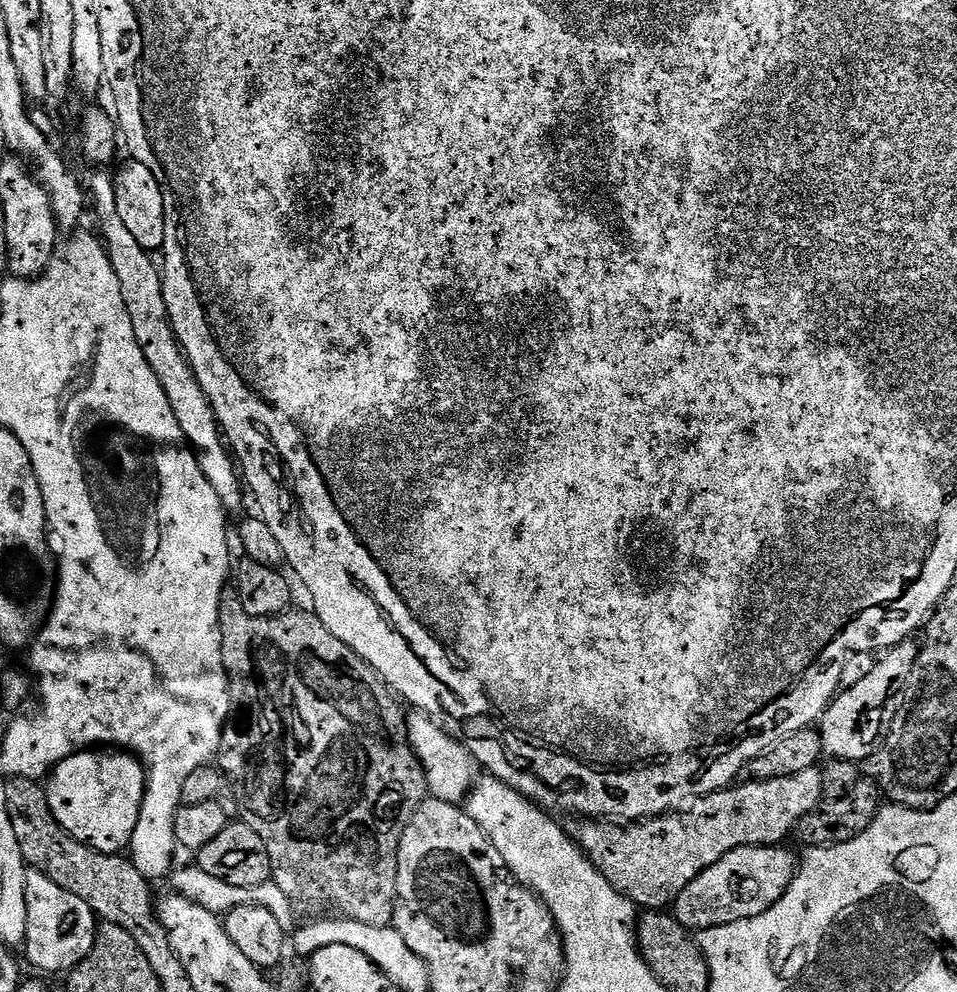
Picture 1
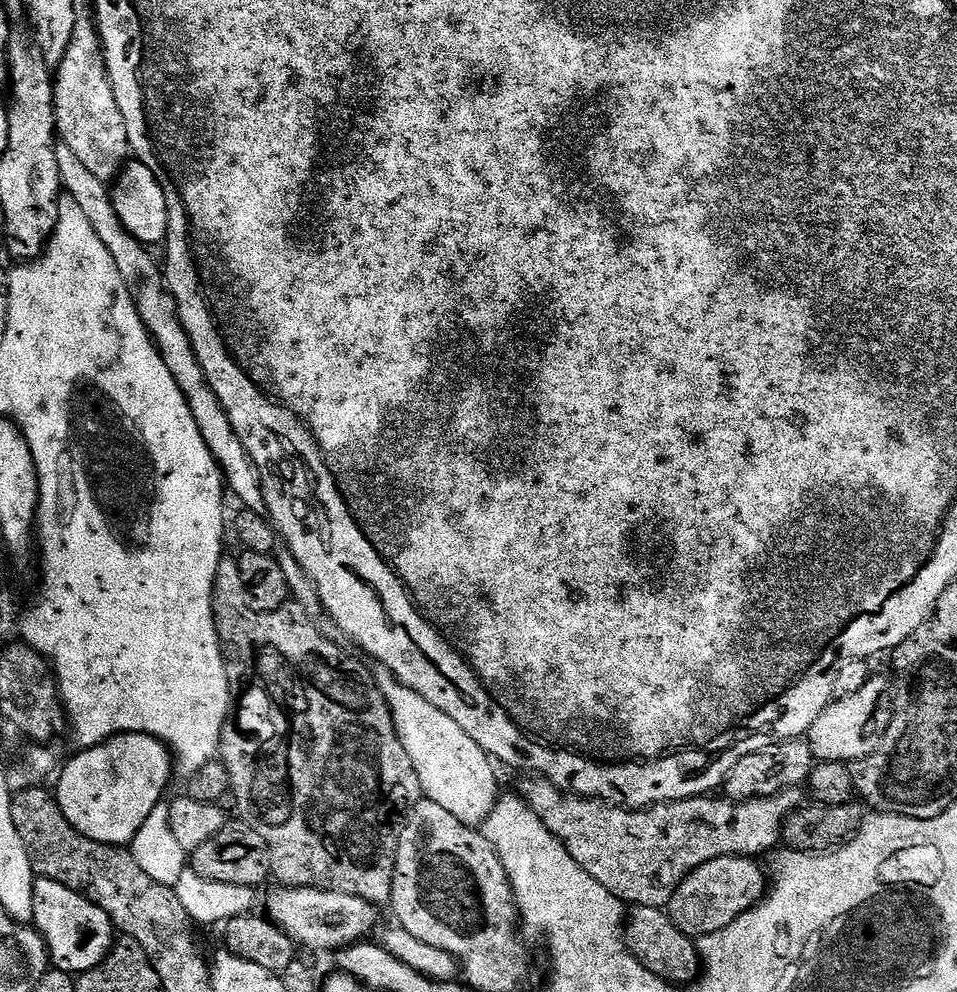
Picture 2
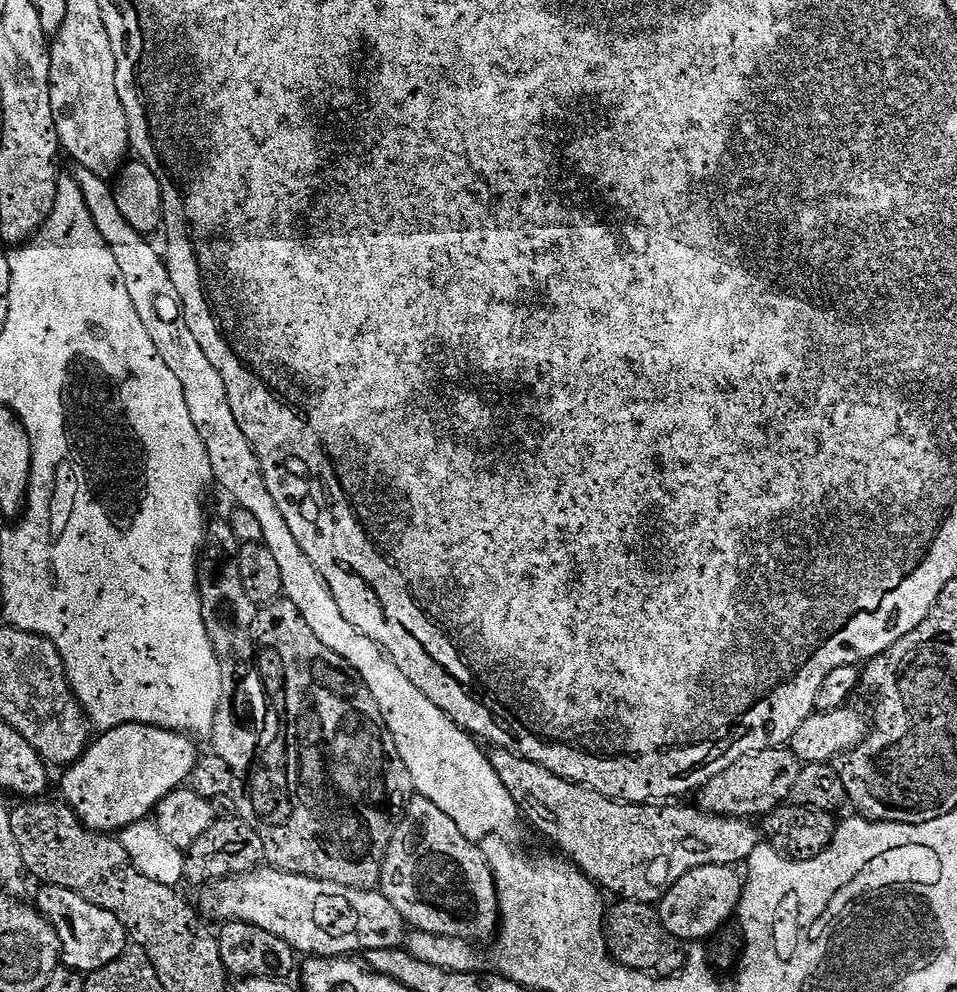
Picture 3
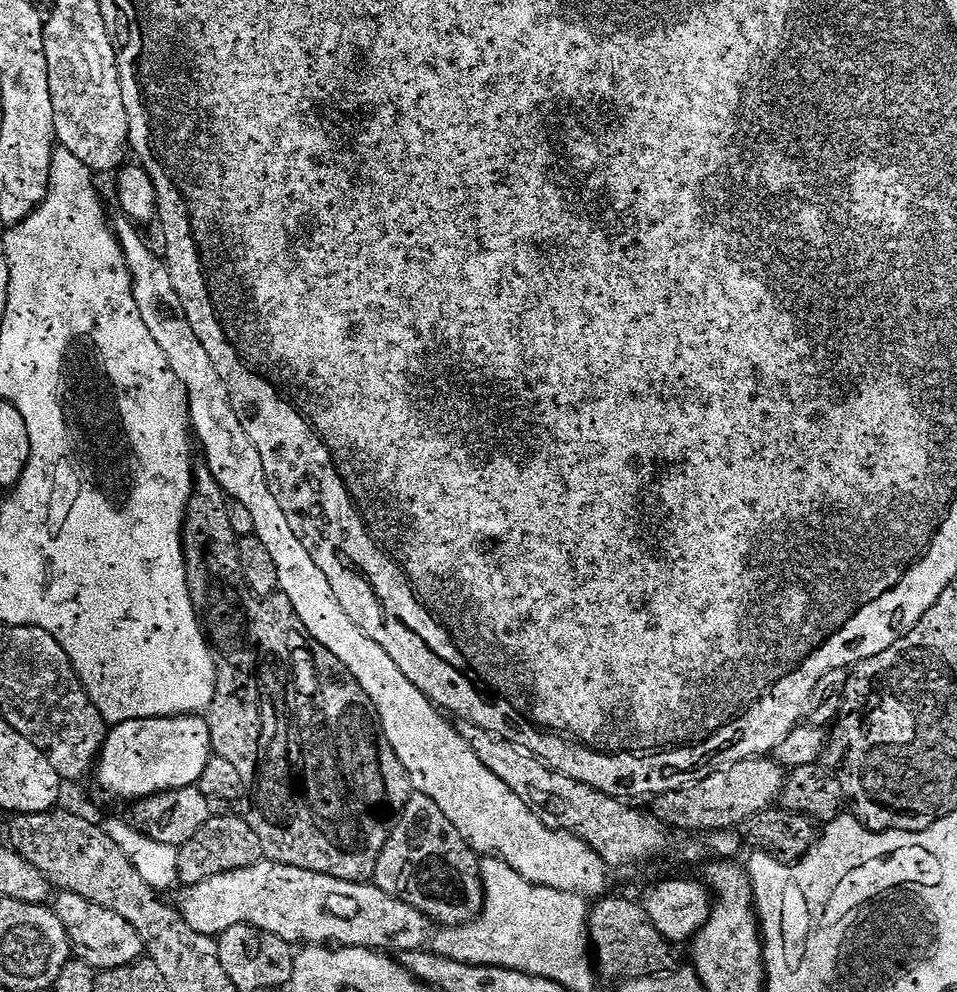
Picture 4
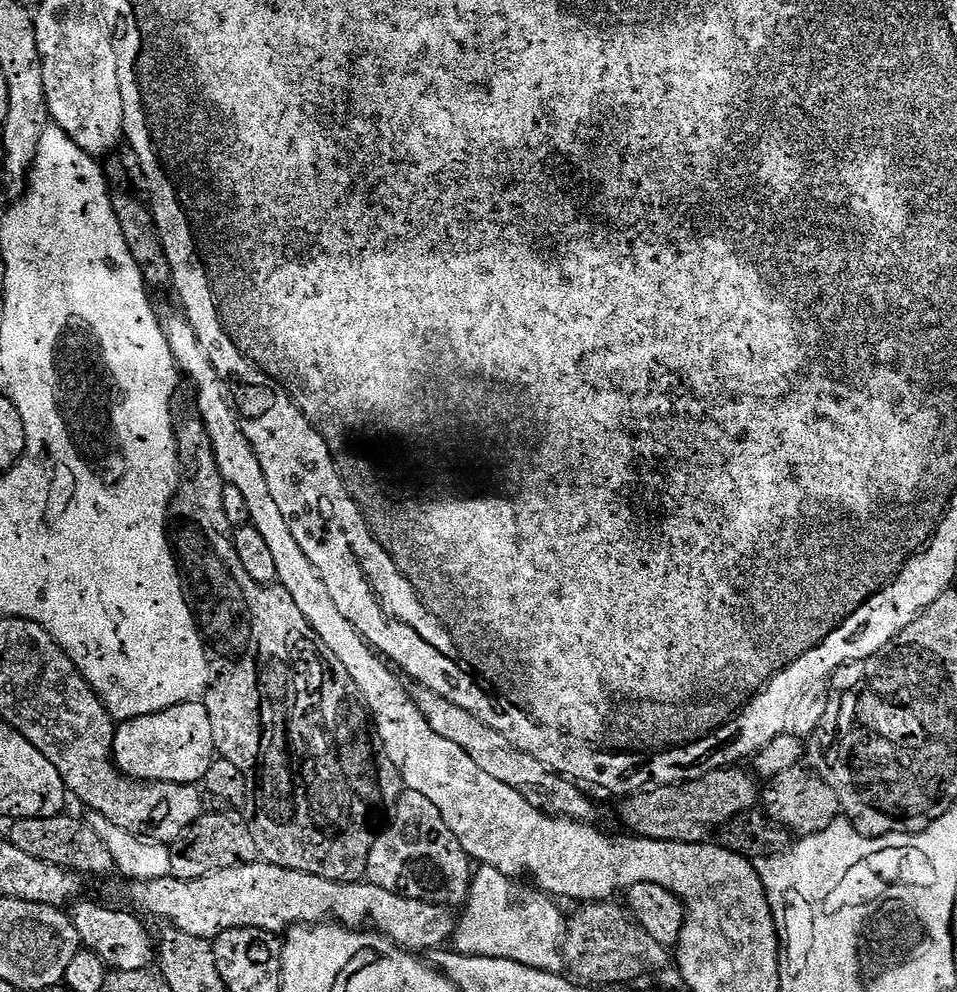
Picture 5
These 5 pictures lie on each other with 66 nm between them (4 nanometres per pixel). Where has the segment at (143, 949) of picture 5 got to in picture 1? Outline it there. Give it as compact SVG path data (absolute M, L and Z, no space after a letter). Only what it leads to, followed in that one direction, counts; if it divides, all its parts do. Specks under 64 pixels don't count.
M29 870L26 874L26 938L23 951L28 951L28 960L36 968L44 972L61 972L67 974L79 966L90 954L90 950L96 944L96 930L98 917L92 911L92 907L82 898L70 894L70 890L62 890L58 882L46 878L46 874L35 870Z

